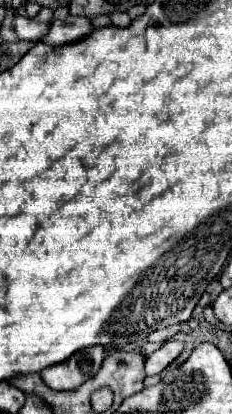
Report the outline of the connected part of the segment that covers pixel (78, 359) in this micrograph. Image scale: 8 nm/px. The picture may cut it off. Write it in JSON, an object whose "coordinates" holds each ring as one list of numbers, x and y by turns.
{"coordinates":[[92,346,84,352,70,356,66,362,42,370,40,376,44,382,48,382,52,390,76,390,100,370,102,360,104,360,104,348]]}

